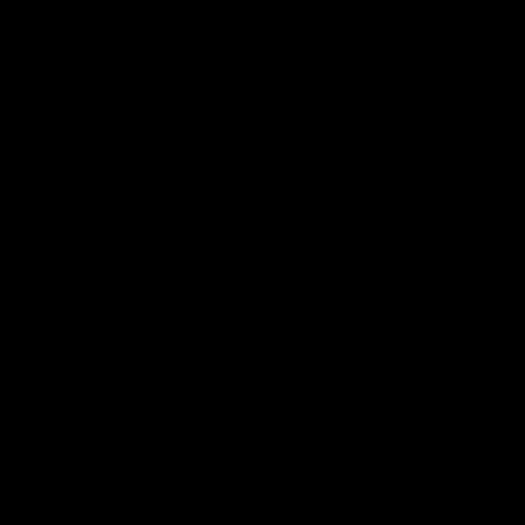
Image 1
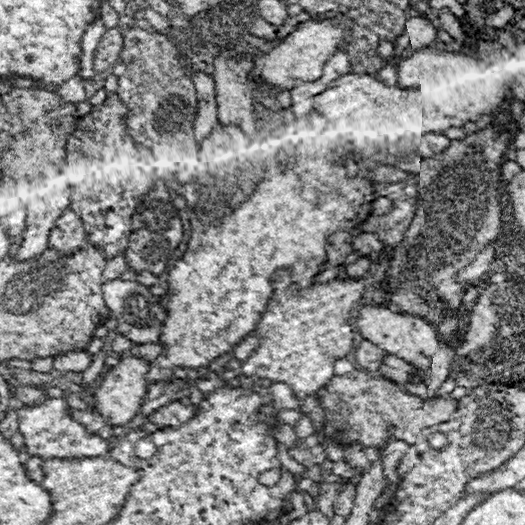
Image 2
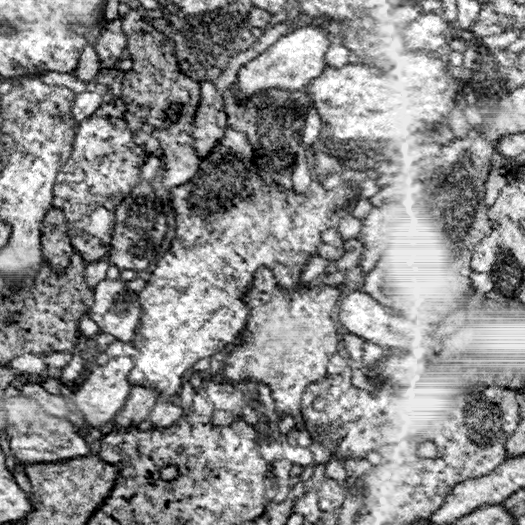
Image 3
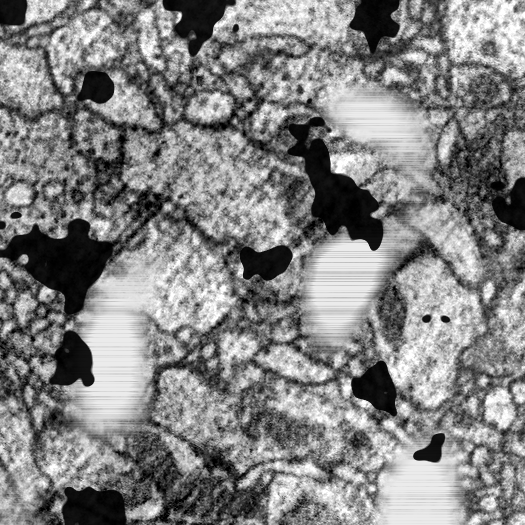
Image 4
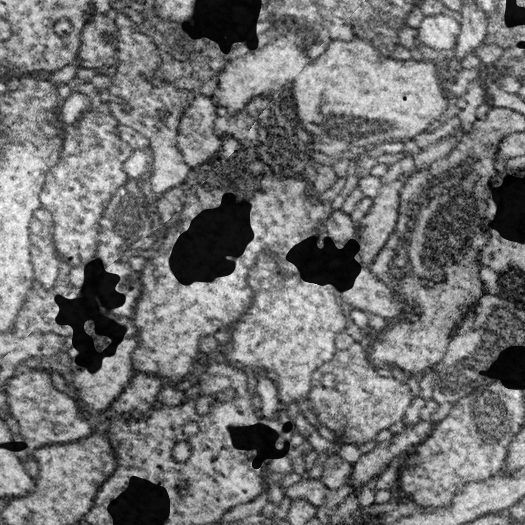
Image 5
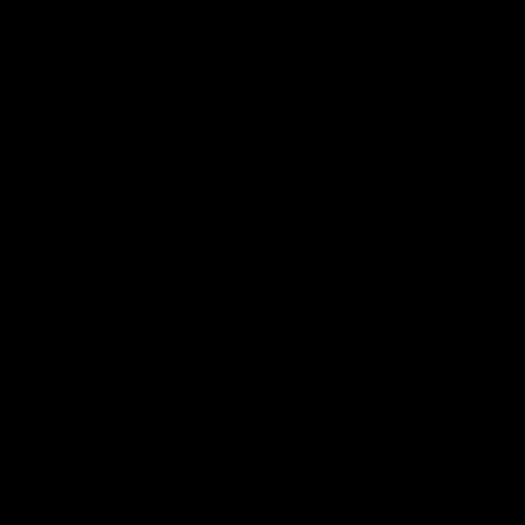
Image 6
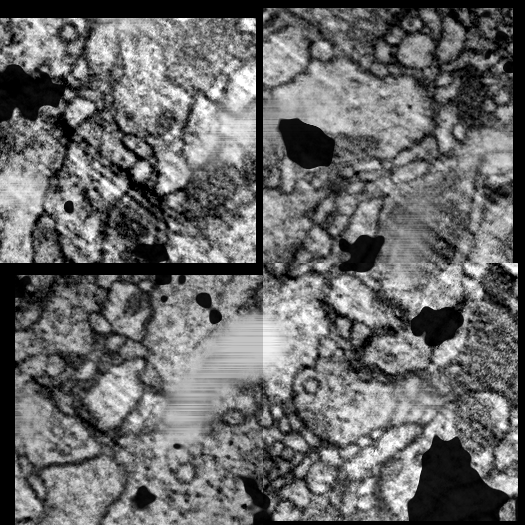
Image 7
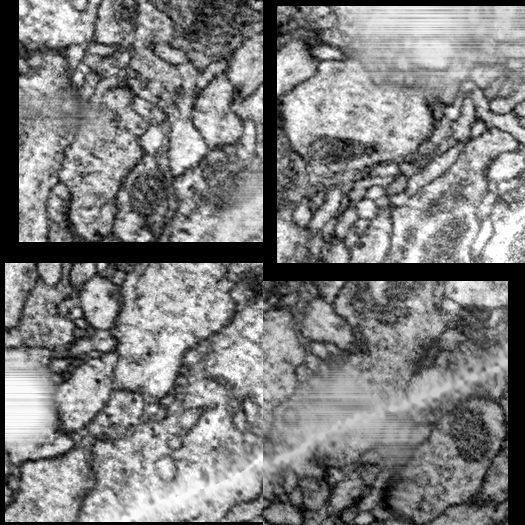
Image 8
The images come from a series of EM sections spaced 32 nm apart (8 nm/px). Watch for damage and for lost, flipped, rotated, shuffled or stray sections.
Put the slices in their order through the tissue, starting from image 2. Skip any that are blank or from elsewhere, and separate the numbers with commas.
2, 3, 7, 5, 8, 4

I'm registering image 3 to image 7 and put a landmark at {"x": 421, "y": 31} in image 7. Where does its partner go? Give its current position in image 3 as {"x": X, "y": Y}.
{"x": 433, "y": 11}

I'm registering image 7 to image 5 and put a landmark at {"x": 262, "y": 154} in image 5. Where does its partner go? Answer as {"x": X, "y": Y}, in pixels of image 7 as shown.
{"x": 245, "y": 181}

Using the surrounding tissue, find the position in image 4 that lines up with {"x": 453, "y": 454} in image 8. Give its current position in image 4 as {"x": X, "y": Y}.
{"x": 101, "y": 477}

